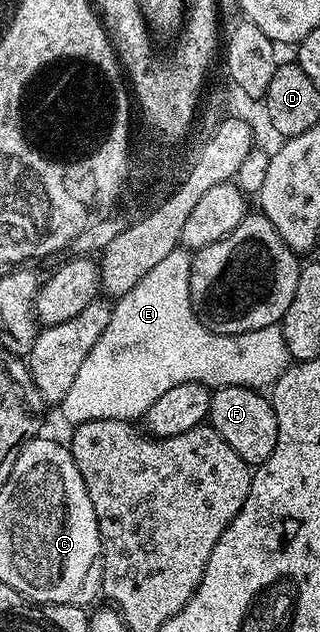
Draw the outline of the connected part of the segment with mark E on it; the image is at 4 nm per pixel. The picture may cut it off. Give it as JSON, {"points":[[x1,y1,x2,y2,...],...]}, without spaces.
{"points":[[176,249,173,253,168,253,155,268,149,269,149,273,145,273,145,277,141,277,141,281,137,281,129,293,118,296,111,308,109,325,105,325,105,333,101,333,101,337,97,337,97,345,89,349,89,357,85,357,73,386,63,398,61,410,71,425,94,419,138,420,138,415,139,418,146,416,149,405,153,405,157,397,164,395,168,389,173,389,173,385,182,383,203,383,208,389,267,389,291,368,293,360,279,323,265,325,265,329,249,329,249,333,240,335,218,335,195,316,189,293,191,260,192,256,186,250]]}

